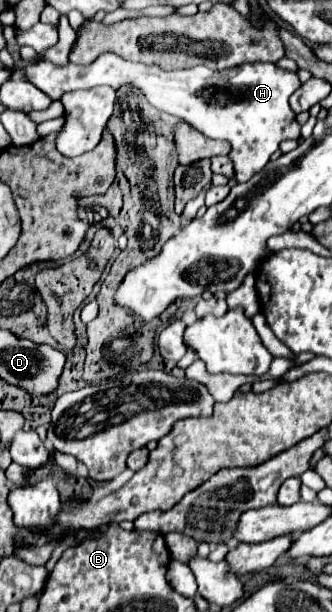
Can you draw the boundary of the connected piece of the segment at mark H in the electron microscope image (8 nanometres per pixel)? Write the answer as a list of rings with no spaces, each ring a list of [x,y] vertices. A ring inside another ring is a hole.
[[[104,53],[86,67],[74,63],[58,67],[38,59],[22,67],[22,71],[26,79],[52,99],[60,99],[62,93],[68,91],[96,85],[110,85],[112,89],[128,85],[142,91],[152,107],[188,121],[208,137],[226,139],[232,145],[228,157],[234,161],[234,179],[238,183],[260,173],[284,139],[300,139],[300,123],[288,103],[288,97],[300,87],[300,79],[296,73],[280,69],[276,63],[242,63],[222,71],[212,71],[202,65],[182,71],[162,71],[156,65],[132,63],[114,53]],[[208,97],[212,97],[212,101]]]

